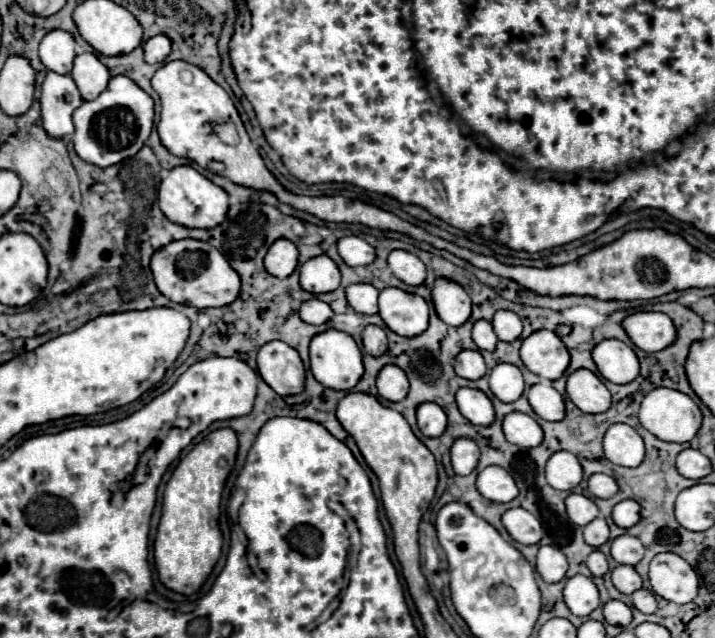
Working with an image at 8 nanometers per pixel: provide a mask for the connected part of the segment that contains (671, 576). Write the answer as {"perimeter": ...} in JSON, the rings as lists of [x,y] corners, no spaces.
{"perimeter":[[[674,552],[656,554],[650,562],[652,590],[676,604],[688,604],[698,594],[698,576],[692,566]]]}

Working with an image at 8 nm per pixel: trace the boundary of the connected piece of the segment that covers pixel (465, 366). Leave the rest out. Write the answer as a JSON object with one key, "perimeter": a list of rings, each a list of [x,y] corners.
{"perimeter":[[[462,350],[462,354],[458,354],[458,358],[454,362],[454,370],[458,376],[462,376],[466,380],[478,380],[488,372],[482,354],[474,352],[474,350]]]}

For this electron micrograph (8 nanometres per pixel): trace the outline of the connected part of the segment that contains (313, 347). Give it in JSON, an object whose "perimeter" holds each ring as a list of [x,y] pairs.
{"perimeter":[[[326,330],[322,334],[316,334],[314,342],[310,342],[310,370],[314,378],[326,388],[348,392],[360,382],[364,374],[362,352],[350,334],[340,332],[340,330]]]}

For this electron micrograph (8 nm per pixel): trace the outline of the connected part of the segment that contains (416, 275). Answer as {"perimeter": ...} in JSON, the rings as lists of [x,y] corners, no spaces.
{"perimeter":[[[392,250],[388,256],[388,266],[392,274],[408,286],[420,286],[426,278],[426,268],[422,260],[404,250]]]}

